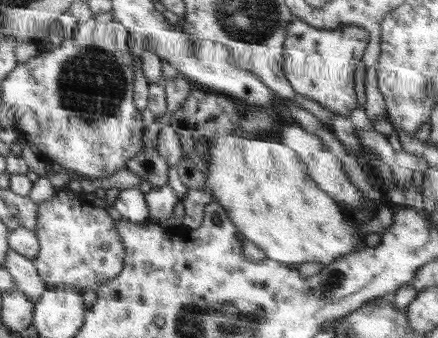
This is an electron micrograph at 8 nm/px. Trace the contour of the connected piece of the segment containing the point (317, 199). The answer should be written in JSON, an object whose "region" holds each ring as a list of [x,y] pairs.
{"region":[[[240,127],[234,131],[226,134],[225,136],[218,136],[214,138],[209,143],[209,158],[208,162],[208,173],[205,179],[204,187],[206,190],[211,191],[213,195],[213,201],[219,203],[228,214],[228,219],[237,227],[237,231],[241,236],[241,239],[246,239],[249,242],[255,243],[260,249],[265,251],[266,257],[268,259],[299,266],[302,263],[308,263],[308,261],[315,261],[322,263],[322,265],[328,265],[330,262],[333,262],[335,259],[338,259],[341,255],[346,255],[349,253],[354,253],[358,251],[357,247],[359,243],[364,243],[366,235],[368,233],[384,233],[394,221],[394,210],[383,204],[379,207],[376,216],[366,222],[363,225],[357,225],[357,223],[352,223],[349,218],[344,216],[342,209],[338,204],[332,199],[331,195],[328,195],[325,191],[322,191],[317,186],[317,183],[308,175],[306,166],[302,163],[296,152],[293,149],[290,149],[288,146],[284,145],[281,142],[281,139],[278,136],[254,136],[253,138],[245,138],[240,131]]]}

